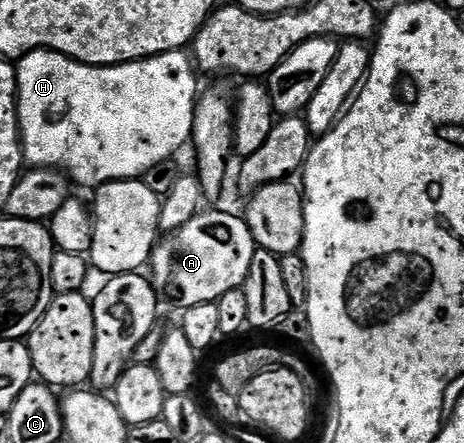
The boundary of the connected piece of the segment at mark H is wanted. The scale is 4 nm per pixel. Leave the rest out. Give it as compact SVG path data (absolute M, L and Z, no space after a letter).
M35 49L16 65L16 114L20 124L20 149L33 170L63 171L89 191L111 181L143 178L150 167L171 161L192 136L197 70L187 52L163 53L121 65L84 65L73 57L49 49Z

